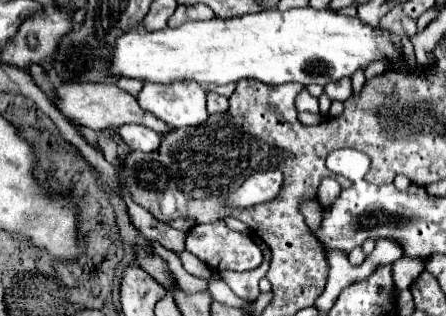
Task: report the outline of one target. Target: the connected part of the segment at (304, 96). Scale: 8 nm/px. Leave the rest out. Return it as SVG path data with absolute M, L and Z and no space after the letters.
M304 87L304 89L298 93L298 97L296 97L296 109L298 109L298 111L320 113L320 111L318 111L318 99L312 97L312 95L306 91L306 87Z

